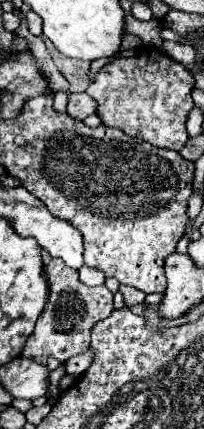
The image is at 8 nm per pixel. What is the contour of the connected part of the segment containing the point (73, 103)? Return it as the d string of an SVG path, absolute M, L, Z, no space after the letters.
M69 92L69 99L67 105L67 114L73 120L85 120L87 116L97 112L97 102L89 96L89 94L73 94Z

